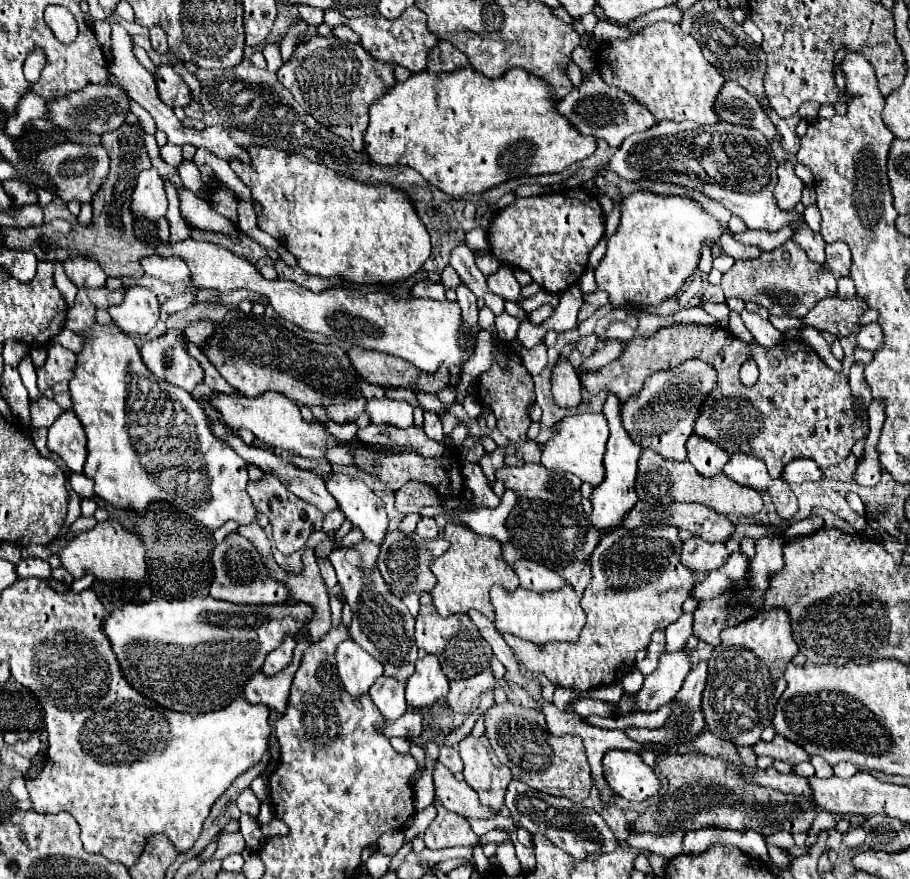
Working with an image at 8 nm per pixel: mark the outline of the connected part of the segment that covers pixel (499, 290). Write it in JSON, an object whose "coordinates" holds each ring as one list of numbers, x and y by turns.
{"coordinates":[[502,266,502,268,496,270,494,274,490,274,490,276,486,278,486,282,488,282,488,288,490,288,494,294,502,296,504,300,516,302,516,300,520,298,520,284,518,284,518,280,514,278,514,272,512,272,508,266]]}

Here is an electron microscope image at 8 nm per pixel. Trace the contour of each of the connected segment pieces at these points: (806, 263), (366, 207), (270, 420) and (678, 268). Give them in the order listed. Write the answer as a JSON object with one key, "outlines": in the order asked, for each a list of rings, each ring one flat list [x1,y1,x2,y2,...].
{"outlines":[[[792,240,772,252,762,252,756,260,736,260,734,266,722,276,722,290,726,298,740,298,760,304,772,316,806,316,822,298,836,296,836,278,826,266,808,260,806,252]],[[250,146,248,152,252,156,252,166,244,166,238,160,232,160,230,166,264,208,258,216,258,224,276,240,284,240,286,250,298,258,298,266,308,274,342,278,346,284,358,286,398,284,414,276,428,260,430,236,404,192,398,192,390,186,376,188,360,184,356,180,338,176,300,154,286,154,272,146]],[[210,392,208,394,208,402,214,410,220,412,222,420,230,426,230,428,246,428,250,432,254,432,254,436,268,444,270,448,274,448,276,452,294,452,302,458,324,458,324,452,332,446,336,446,334,438,324,430,324,426,320,422,304,422,304,418,300,416,298,406,288,400,286,396,278,394,278,392,262,392,260,396,248,398,248,396,240,396,240,394,220,394,220,392]],[[638,190,622,200,622,214,616,232,608,238,608,250,596,268,598,290,610,294,614,308,624,306,658,306,666,298,680,292,686,278,696,270,704,244,716,244,724,234,722,224,708,214,696,200,684,196,660,196,648,190]]]}

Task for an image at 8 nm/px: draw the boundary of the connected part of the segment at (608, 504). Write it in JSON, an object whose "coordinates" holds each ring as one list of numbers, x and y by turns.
{"coordinates":[[608,396,604,402,604,416,610,424,610,438,608,438,608,450,604,456,604,482,598,484,592,494,590,494,590,502,592,502,592,514,590,514,590,524,596,530,602,530,604,534,616,530,622,526,624,516,636,506,638,496,634,492,634,480,636,480,636,464,640,458,642,448,638,444,634,444,630,440,630,436,626,434,626,430,622,428,622,420,620,420,620,402,616,396]]}

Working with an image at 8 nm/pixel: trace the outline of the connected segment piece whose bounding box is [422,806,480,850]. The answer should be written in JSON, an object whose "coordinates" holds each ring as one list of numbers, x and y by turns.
{"coordinates":[[436,806,436,810,438,810,438,816,434,818,434,822,428,826,428,830,422,836,430,850,448,848,448,846,476,846,476,844,480,844,480,836,476,836,472,832,466,818,452,814,442,806]]}

